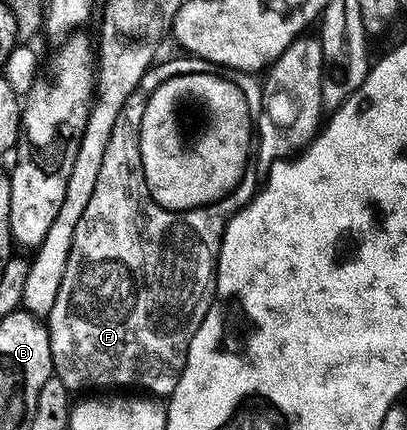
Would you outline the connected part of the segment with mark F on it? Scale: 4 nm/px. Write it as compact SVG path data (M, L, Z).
M194 57L167 59L164 63L159 61L152 65L123 103L109 143L105 145L105 157L101 161L101 173L97 173L93 197L89 197L89 205L85 205L81 221L77 221L69 261L65 261L65 275L61 277L61 289L57 289L57 301L53 301L53 309L45 319L47 332L51 334L54 378L60 379L72 393L83 391L86 387L111 386L115 389L142 389L155 397L169 397L173 393L185 369L193 333L201 329L201 321L205 321L205 313L209 313L215 299L215 262L219 260L219 246L227 223L257 190L254 174L248 173L241 189L231 199L183 217L163 213L165 209L159 209L147 199L145 187L141 191L135 119L143 109L145 95L171 73L197 67L201 65Z

